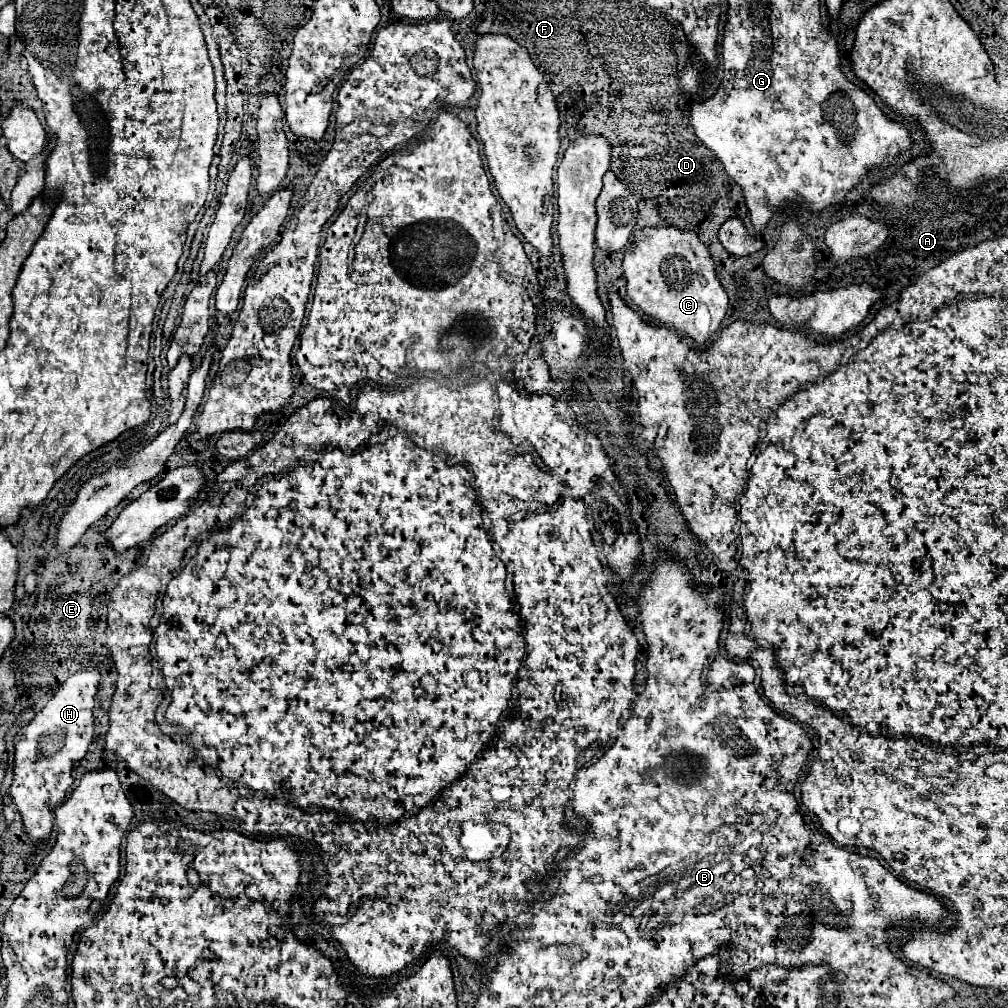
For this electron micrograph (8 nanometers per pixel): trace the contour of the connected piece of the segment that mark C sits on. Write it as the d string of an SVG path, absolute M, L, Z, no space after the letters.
M674 227L638 229L624 255L624 277L628 299L648 317L668 329L692 335L698 345L712 341L728 311L728 295L722 289L708 249L694 231L676 231Z

